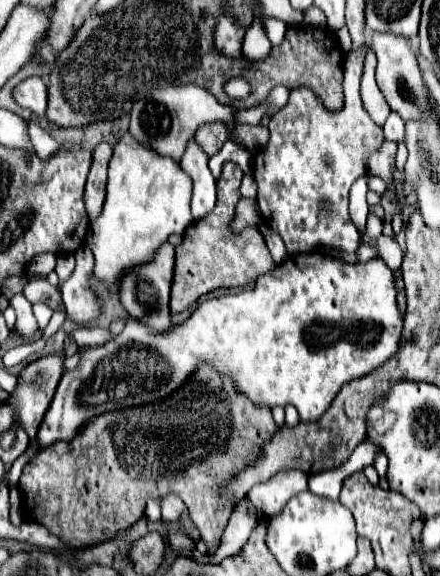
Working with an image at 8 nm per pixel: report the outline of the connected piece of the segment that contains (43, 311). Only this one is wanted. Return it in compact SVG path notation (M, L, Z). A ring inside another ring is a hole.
M33 305L33 315L35 315L37 323L39 323L39 329L45 329L49 319L51 319L51 315L53 315L53 311L47 305Z

